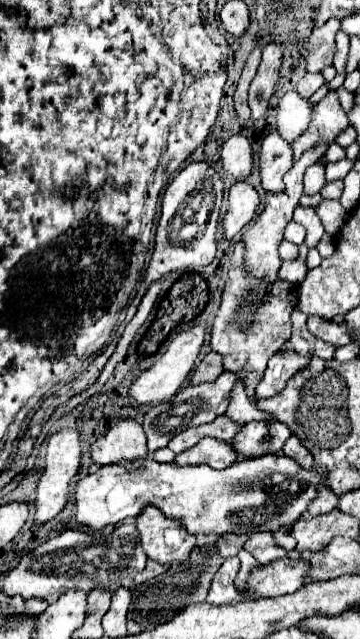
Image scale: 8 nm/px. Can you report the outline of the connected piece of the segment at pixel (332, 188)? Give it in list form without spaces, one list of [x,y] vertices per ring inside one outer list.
[[[335,180],[335,182],[327,182],[323,188],[321,188],[321,198],[335,198],[339,200],[341,198],[341,192],[343,192],[343,182],[341,180]]]

